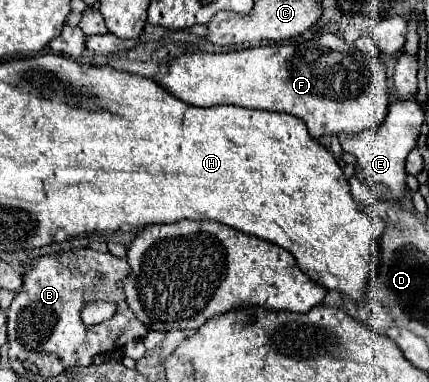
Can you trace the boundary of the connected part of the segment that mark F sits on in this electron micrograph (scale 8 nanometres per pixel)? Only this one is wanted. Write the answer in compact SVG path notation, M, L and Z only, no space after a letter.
M325 33L313 41L299 43L299 45L267 45L267 47L251 47L231 53L181 55L173 59L167 67L169 73L163 79L159 79L159 83L171 95L175 95L177 99L189 105L213 107L213 105L229 103L249 109L289 113L305 121L309 135L313 139L319 139L321 135L361 133L367 129L375 129L385 121L387 107L389 107L389 85L383 69L385 67L383 59L357 51L353 45L347 45L335 33Z

